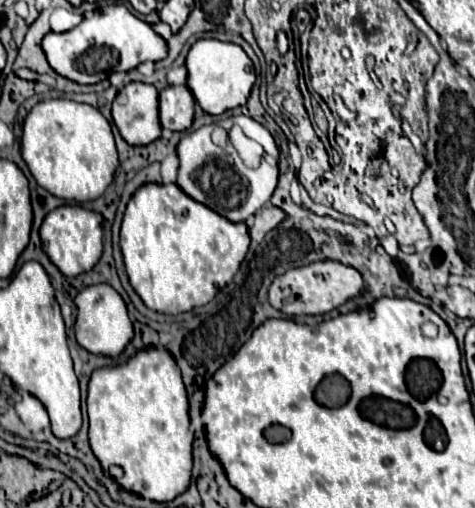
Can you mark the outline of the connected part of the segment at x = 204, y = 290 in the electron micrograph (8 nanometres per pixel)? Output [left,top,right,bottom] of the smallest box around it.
[121,183,249,315]

